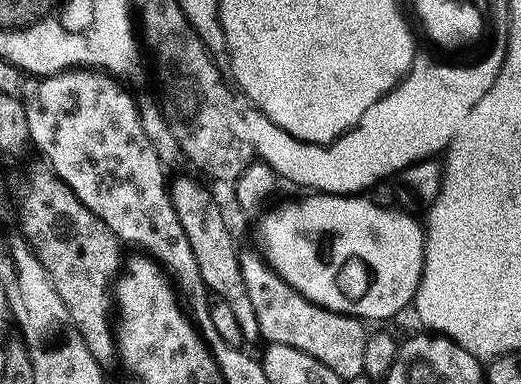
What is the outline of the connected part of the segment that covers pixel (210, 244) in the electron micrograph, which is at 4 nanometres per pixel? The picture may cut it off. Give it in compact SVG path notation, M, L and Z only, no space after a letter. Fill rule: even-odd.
M180 177L170 185L174 211L178 211L178 223L182 223L182 231L186 231L186 239L190 239L190 247L194 251L194 259L198 259L198 271L202 271L204 285L213 298L230 303L230 311L238 318L238 327L242 327L245 342L261 340L258 327L258 315L254 311L254 303L250 303L250 295L246 291L246 283L240 266L241 250L236 249L236 241L228 230L228 221L220 210L212 193L200 181L192 177Z

